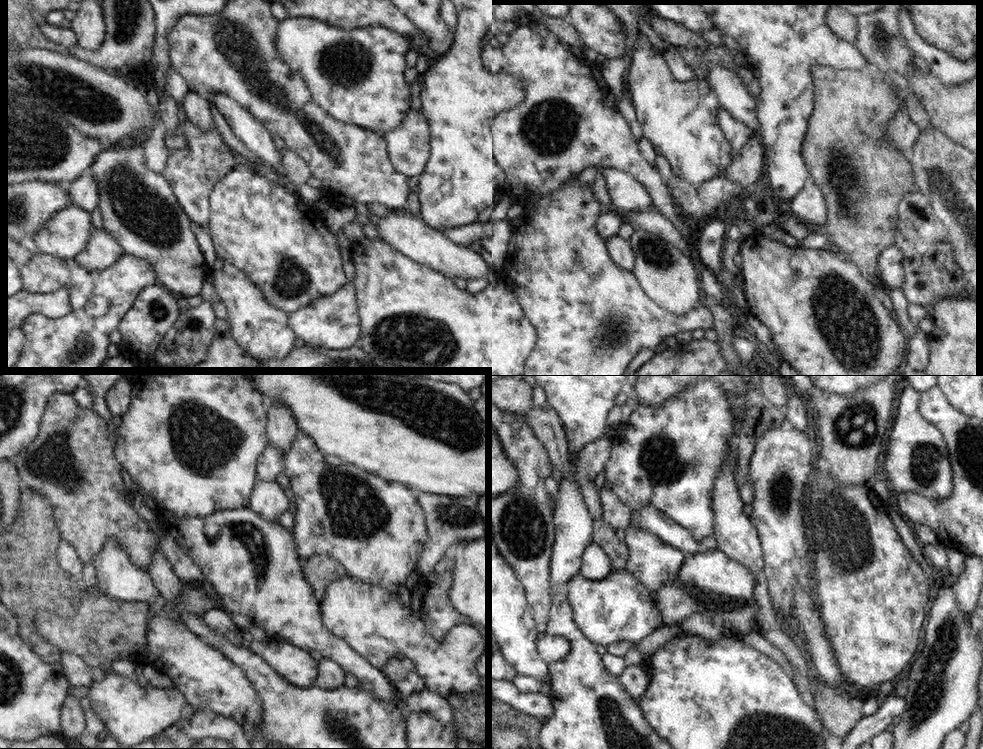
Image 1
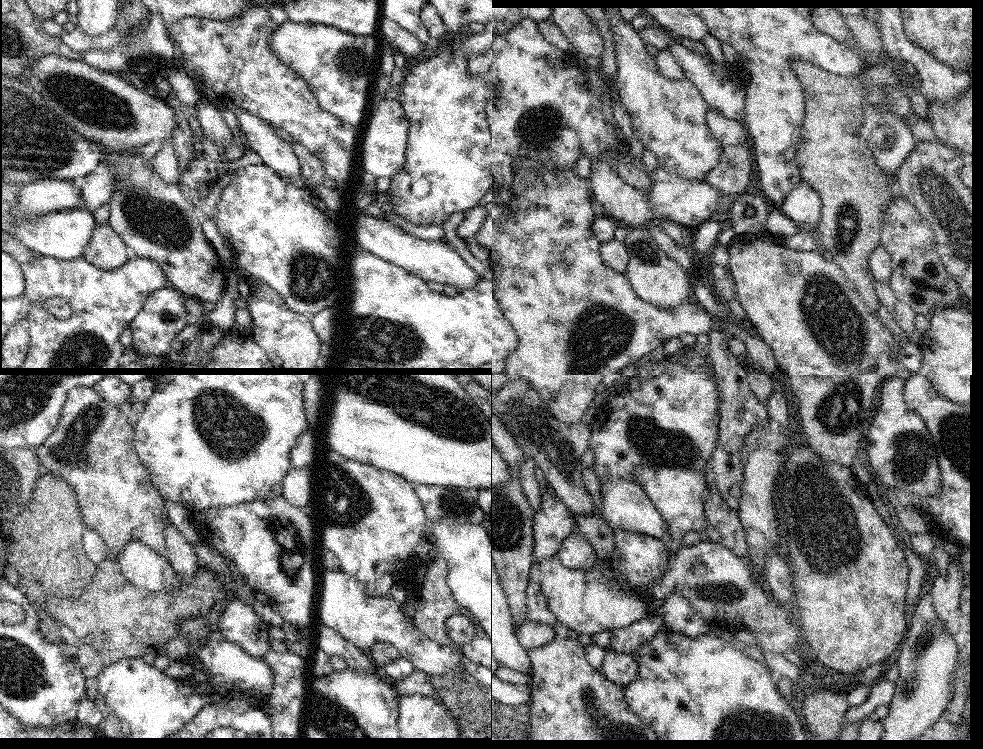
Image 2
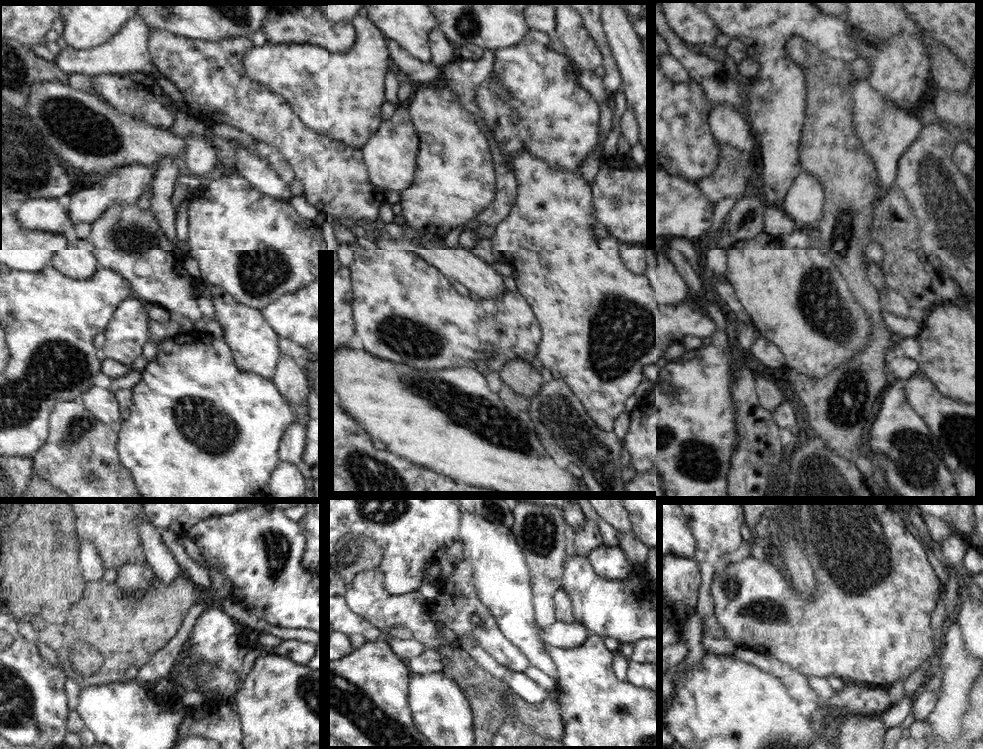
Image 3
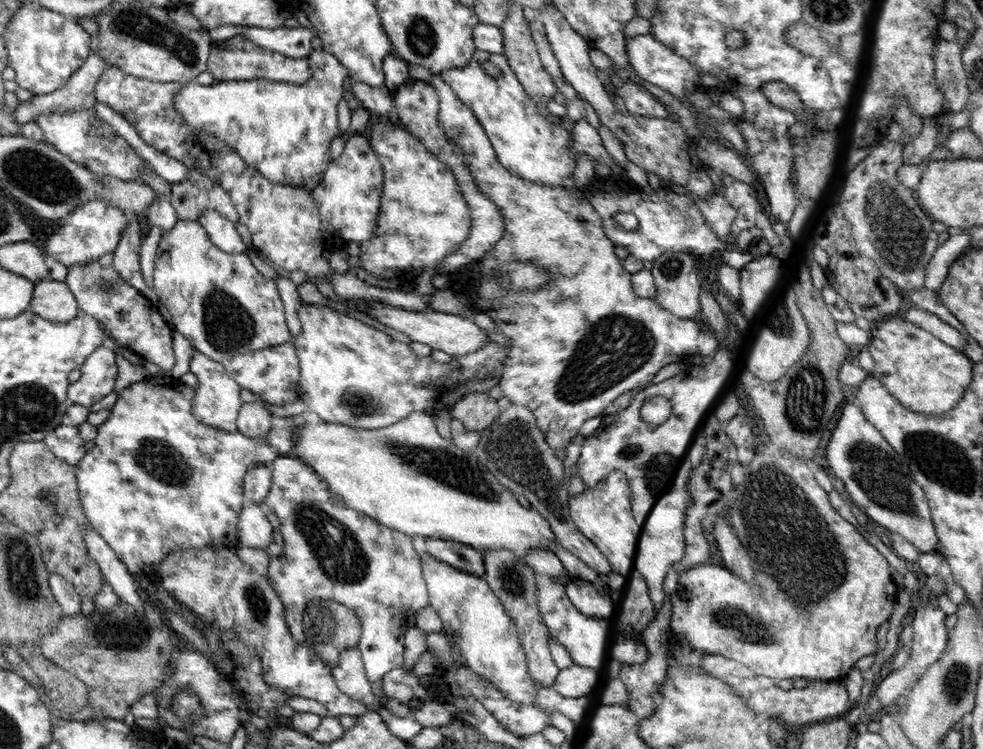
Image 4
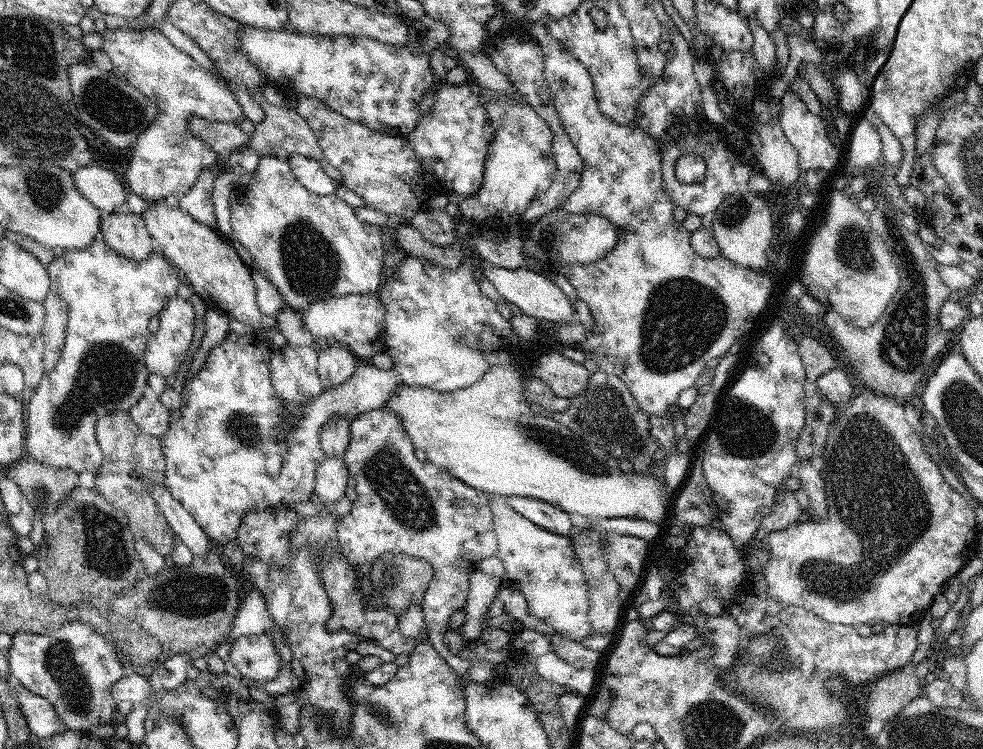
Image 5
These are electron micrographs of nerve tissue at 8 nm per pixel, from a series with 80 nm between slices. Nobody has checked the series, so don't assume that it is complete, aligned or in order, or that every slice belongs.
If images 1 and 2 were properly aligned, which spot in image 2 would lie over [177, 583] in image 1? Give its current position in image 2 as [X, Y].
[200, 574]

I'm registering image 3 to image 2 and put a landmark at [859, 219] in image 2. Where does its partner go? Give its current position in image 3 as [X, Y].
[857, 213]

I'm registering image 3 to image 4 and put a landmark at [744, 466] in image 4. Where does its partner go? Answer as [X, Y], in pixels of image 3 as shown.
[790, 451]

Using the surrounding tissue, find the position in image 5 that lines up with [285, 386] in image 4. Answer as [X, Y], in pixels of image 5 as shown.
[368, 339]

